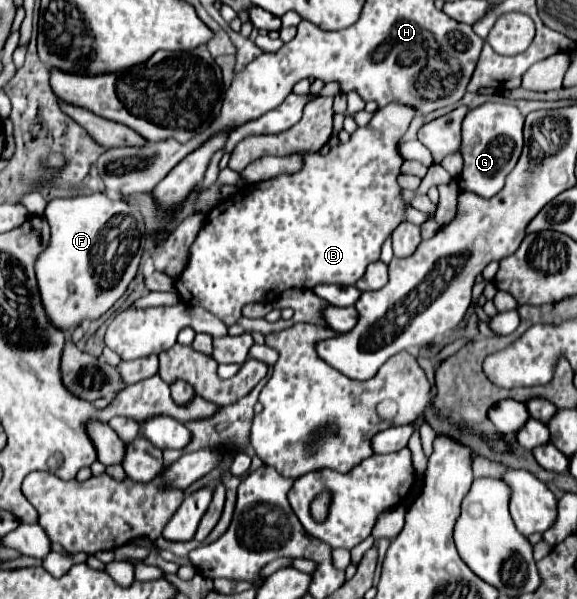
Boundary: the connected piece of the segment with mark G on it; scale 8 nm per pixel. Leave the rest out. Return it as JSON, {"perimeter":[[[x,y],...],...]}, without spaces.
{"perimeter":[[[484,103],[472,109],[462,125],[460,153],[464,157],[464,167],[458,175],[458,187],[462,191],[470,191],[486,199],[494,197],[504,187],[506,175],[514,169],[514,165],[520,159],[524,147],[522,127],[524,127],[524,117],[514,105]]]}

